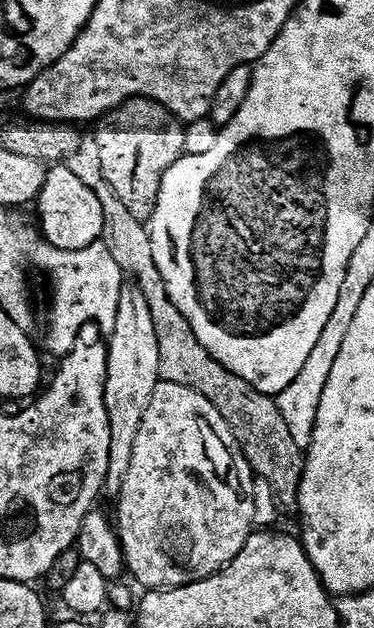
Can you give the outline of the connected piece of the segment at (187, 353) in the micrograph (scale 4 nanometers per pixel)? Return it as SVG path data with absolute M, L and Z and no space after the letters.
M85 138L80 144L78 153L74 153L74 157L70 157L66 165L70 172L98 195L105 213L102 241L108 246L108 252L114 257L114 261L118 261L118 265L124 270L125 276L135 286L142 289L142 293L146 297L146 305L150 305L150 317L154 317L154 333L158 333L161 380L174 385L186 385L186 389L194 389L194 393L202 393L202 397L206 397L206 401L210 401L210 405L214 405L214 409L218 409L218 413L222 413L222 417L226 417L226 425L230 425L234 437L240 442L246 461L252 467L252 474L256 476L257 480L264 482L265 479L268 482L269 489L276 494L277 505L284 510L284 513L295 512L300 505L300 482L304 476L306 455L305 452L298 449L298 444L294 442L294 436L290 433L286 420L282 418L275 398L254 389L254 385L242 381L242 377L227 371L208 352L206 345L202 345L202 341L198 341L194 329L190 329L190 321L186 321L186 317L182 317L182 313L178 313L178 305L174 305L174 301L170 301L170 293L166 293L166 281L162 281L162 273L158 273L158 265L154 263L154 249L148 236L147 226L138 217L134 217L134 213L130 213L130 209L126 209L126 205L122 205L122 201L118 201L114 189L110 189L110 181L106 181L106 173L102 173L102 153L98 153L95 138Z

